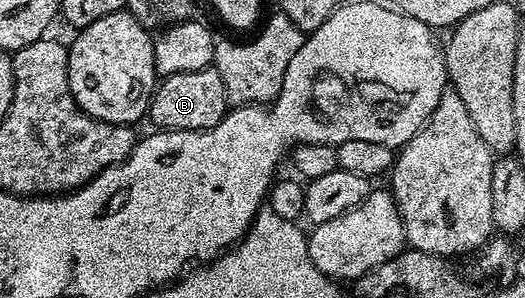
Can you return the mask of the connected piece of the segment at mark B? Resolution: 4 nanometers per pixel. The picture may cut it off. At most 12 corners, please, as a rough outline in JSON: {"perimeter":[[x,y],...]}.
{"perimeter":[[219,72],[166,74],[149,101],[157,130],[215,128],[227,113]]}

